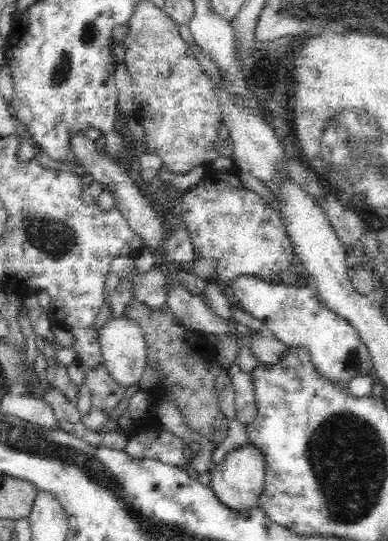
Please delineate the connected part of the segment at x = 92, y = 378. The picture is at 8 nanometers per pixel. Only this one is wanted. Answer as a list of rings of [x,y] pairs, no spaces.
[[[103,365],[85,373],[85,385],[91,391],[91,401],[93,401],[91,409],[99,409],[105,413],[113,411],[127,391],[125,387],[115,383],[115,379],[109,375],[109,371]]]

